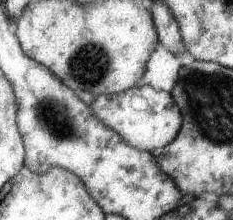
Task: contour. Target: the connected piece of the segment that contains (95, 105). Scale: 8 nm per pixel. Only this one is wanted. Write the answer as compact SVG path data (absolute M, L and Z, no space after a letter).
M143 85L117 94L100 94L89 104L93 114L136 149L157 154L177 139L183 125L183 113L172 93Z

